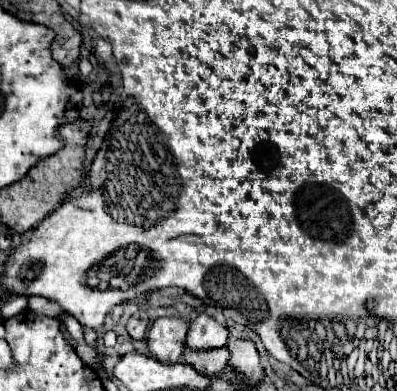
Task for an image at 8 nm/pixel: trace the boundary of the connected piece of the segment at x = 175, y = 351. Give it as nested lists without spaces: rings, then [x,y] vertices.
[[[176,316],[154,320],[148,330],[148,350],[162,364],[174,364],[180,360],[184,350],[184,340],[188,332],[188,322]]]

